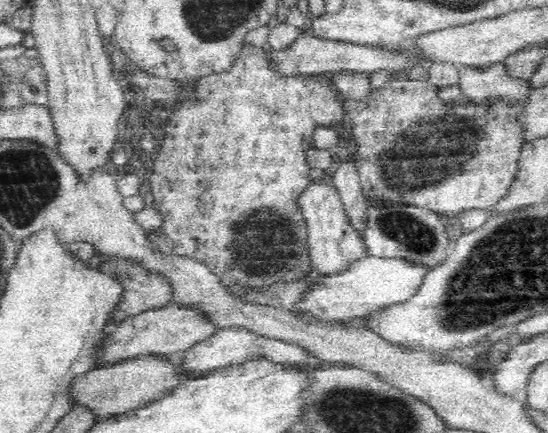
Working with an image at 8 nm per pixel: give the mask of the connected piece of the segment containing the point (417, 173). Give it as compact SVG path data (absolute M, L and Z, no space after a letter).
M393 75L382 86L371 86L366 98L342 99L345 117L351 119L351 137L357 147L353 165L369 204L379 208L397 204L431 210L447 219L456 218L465 210L486 210L503 199L516 174L516 159L522 148L522 127L516 120L516 108L499 96L482 102L442 101L439 88L429 80L410 78L404 81Z

